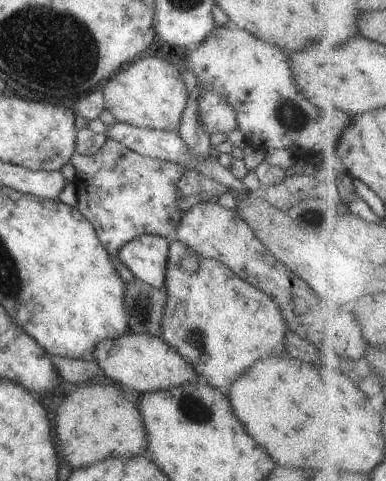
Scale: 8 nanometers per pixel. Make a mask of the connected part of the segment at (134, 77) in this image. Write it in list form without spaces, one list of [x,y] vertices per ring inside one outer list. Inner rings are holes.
[[[144,57],[131,61],[113,73],[102,86],[104,108],[117,121],[136,127],[177,131],[187,106],[187,90],[181,73],[171,62],[158,57]]]

